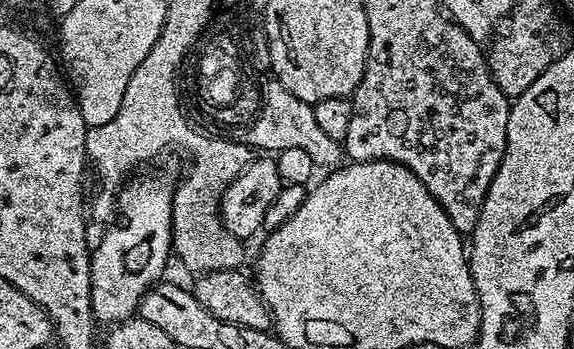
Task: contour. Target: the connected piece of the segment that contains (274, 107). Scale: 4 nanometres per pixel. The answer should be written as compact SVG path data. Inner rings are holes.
M278 82L272 83L272 88L270 85L269 100L270 96L271 104L264 103L258 109L254 117L256 120L241 135L242 143L263 154L277 154L281 150L305 150L305 154L313 158L315 167L319 170L334 170L344 163L345 153L340 141L323 133L312 105L301 102L297 94L289 94L289 90L285 90L285 86Z

